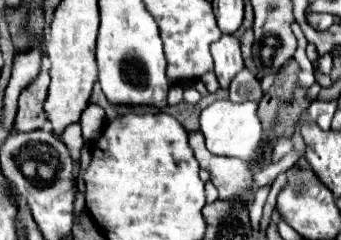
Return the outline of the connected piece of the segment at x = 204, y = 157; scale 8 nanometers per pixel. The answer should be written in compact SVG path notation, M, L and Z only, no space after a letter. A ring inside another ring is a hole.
M200 130L188 132L188 142L190 148L194 150L198 164L210 172L210 180L218 188L222 200L242 200L242 202L254 200L252 170L248 168L248 162L210 154L204 146L204 138Z

